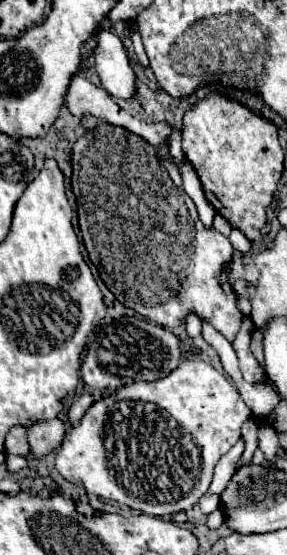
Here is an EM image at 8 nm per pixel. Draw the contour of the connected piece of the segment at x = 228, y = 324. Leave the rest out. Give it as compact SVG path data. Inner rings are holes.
M100 123L96 125L88 135L84 135L84 139L80 137L74 145L72 145L72 193L76 197L76 205L78 205L78 223L80 223L80 231L82 231L82 241L84 241L84 247L88 251L88 257L90 261L94 263L94 267L98 269L100 273L100 279L104 281L104 285L114 293L114 297L134 309L136 313L140 313L142 317L146 317L150 323L156 323L156 325L162 325L166 329L174 329L178 327L184 317L188 313L196 313L202 321L208 321L212 323L228 341L234 341L236 333L240 331L240 325L242 325L242 313L238 311L236 307L236 293L224 293L220 289L220 283L218 283L218 275L220 275L220 267L224 263L230 263L232 259L232 245L230 241L216 233L214 229L206 229L202 225L202 221L198 219L198 213L196 213L196 207L194 203L190 203L188 195L172 181L170 173L166 171L164 165L160 165L160 159L158 159L158 153L152 145L148 145L142 137L138 135L132 135L128 129L124 127L116 127L116 125L108 125L108 123Z

